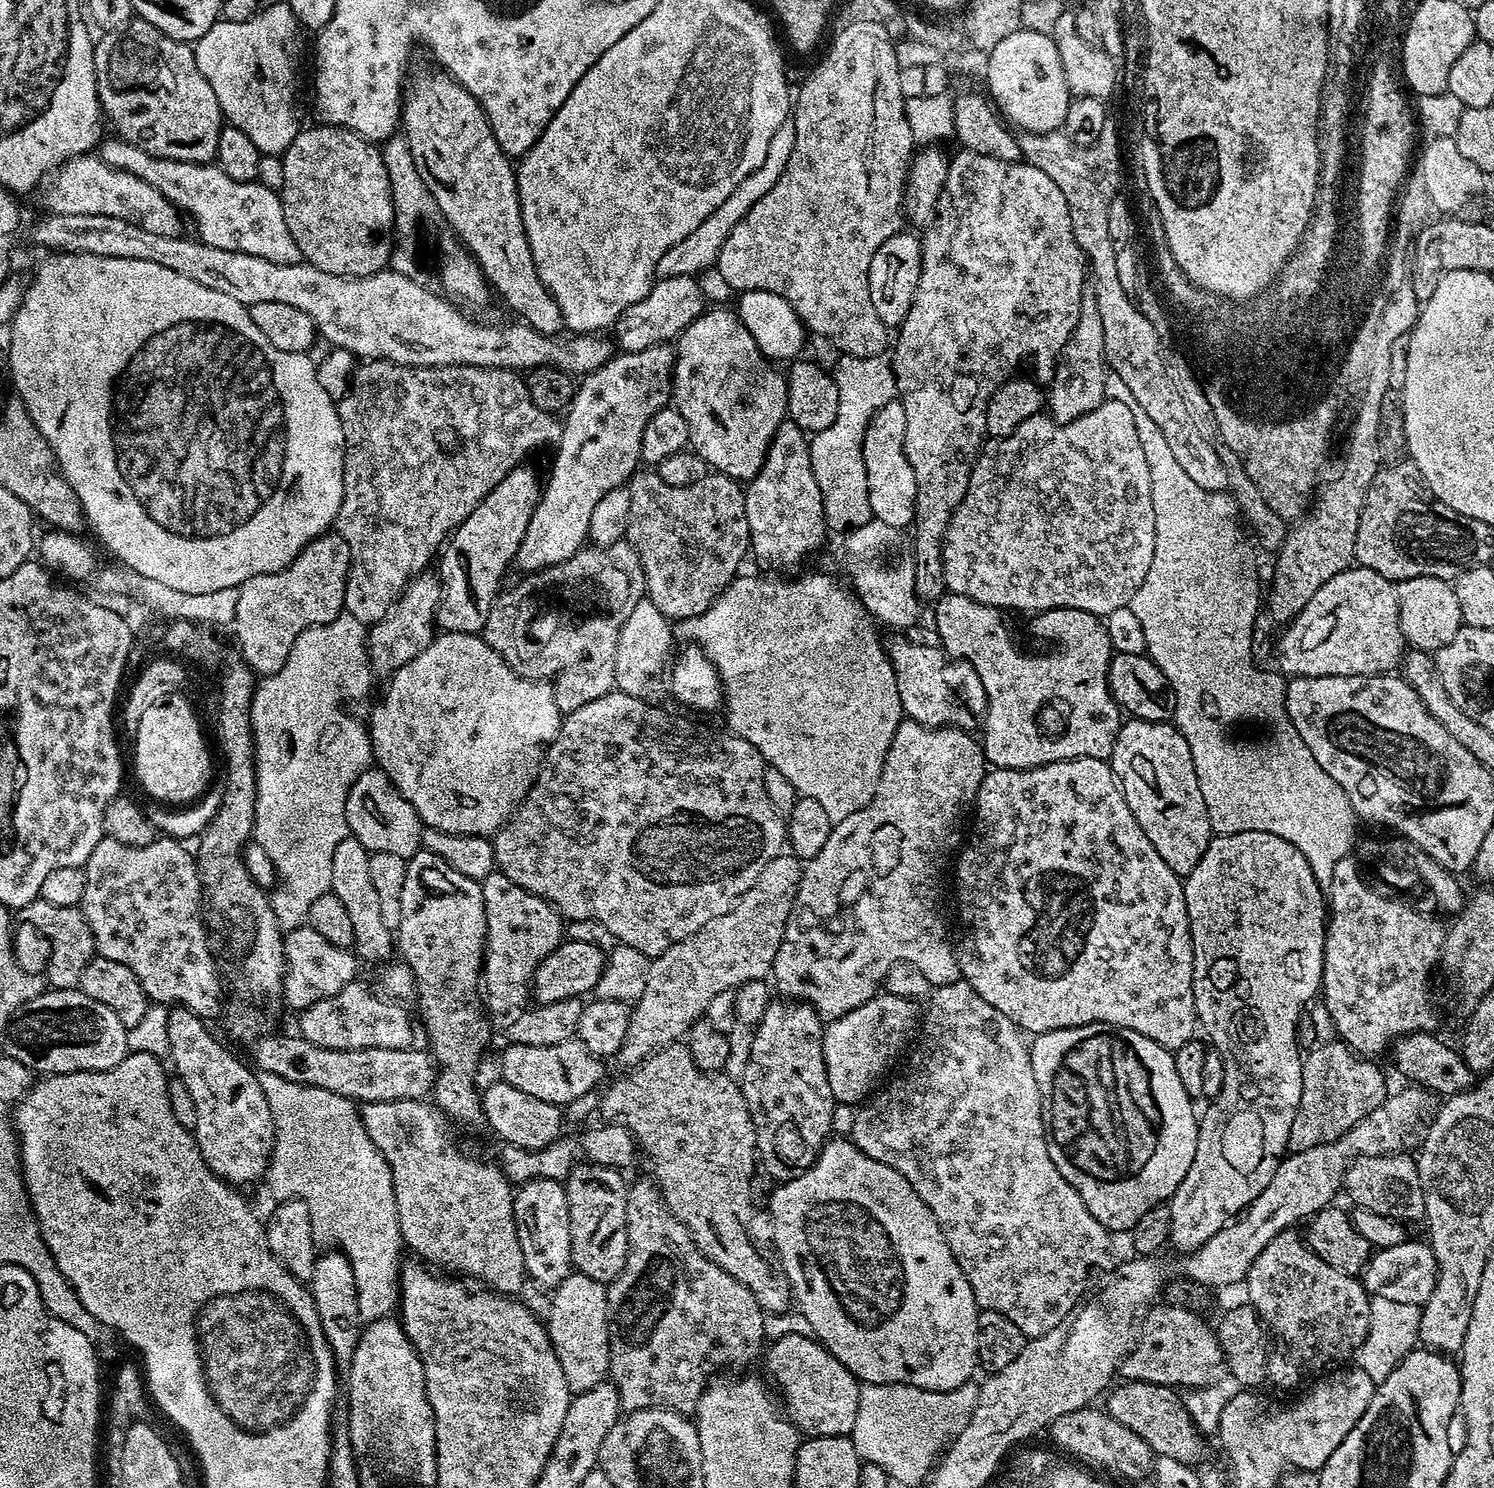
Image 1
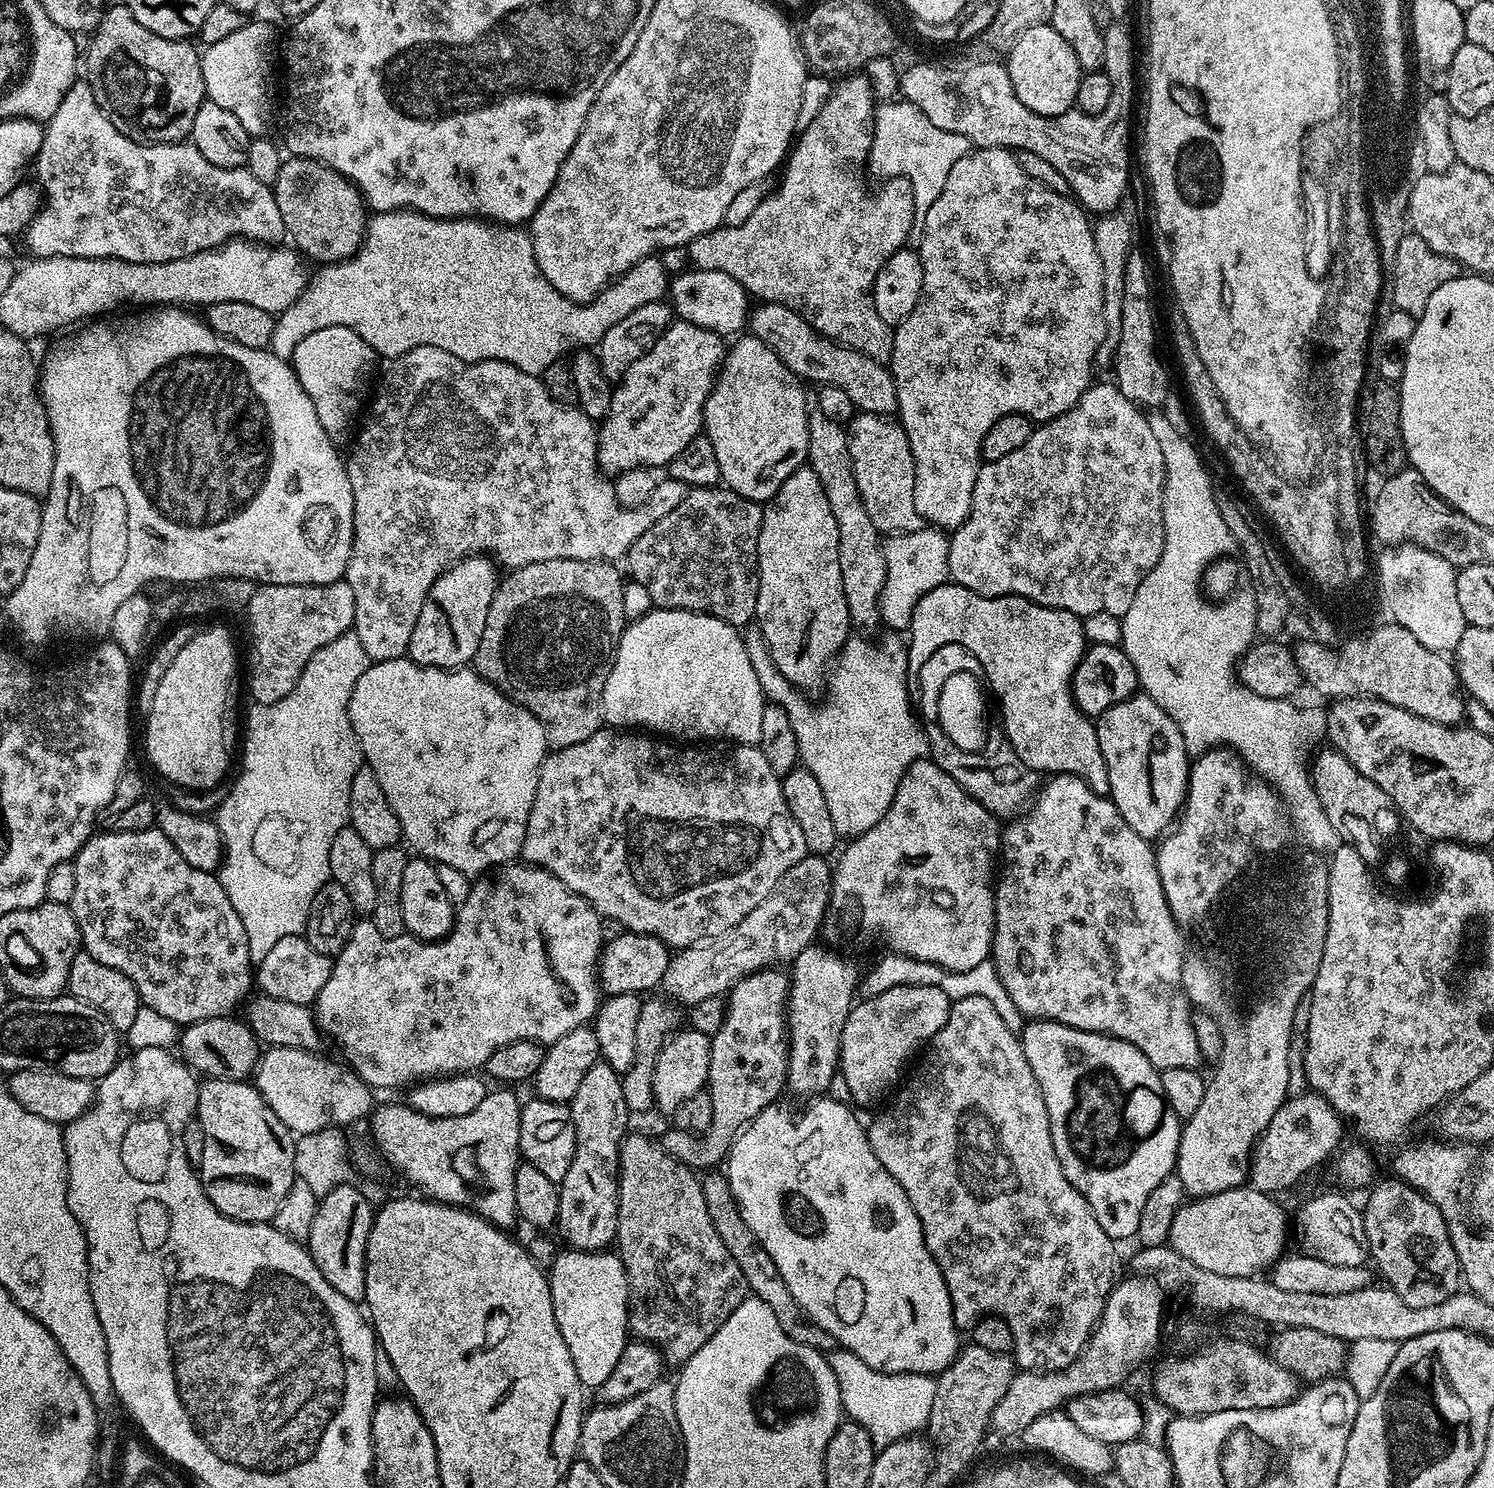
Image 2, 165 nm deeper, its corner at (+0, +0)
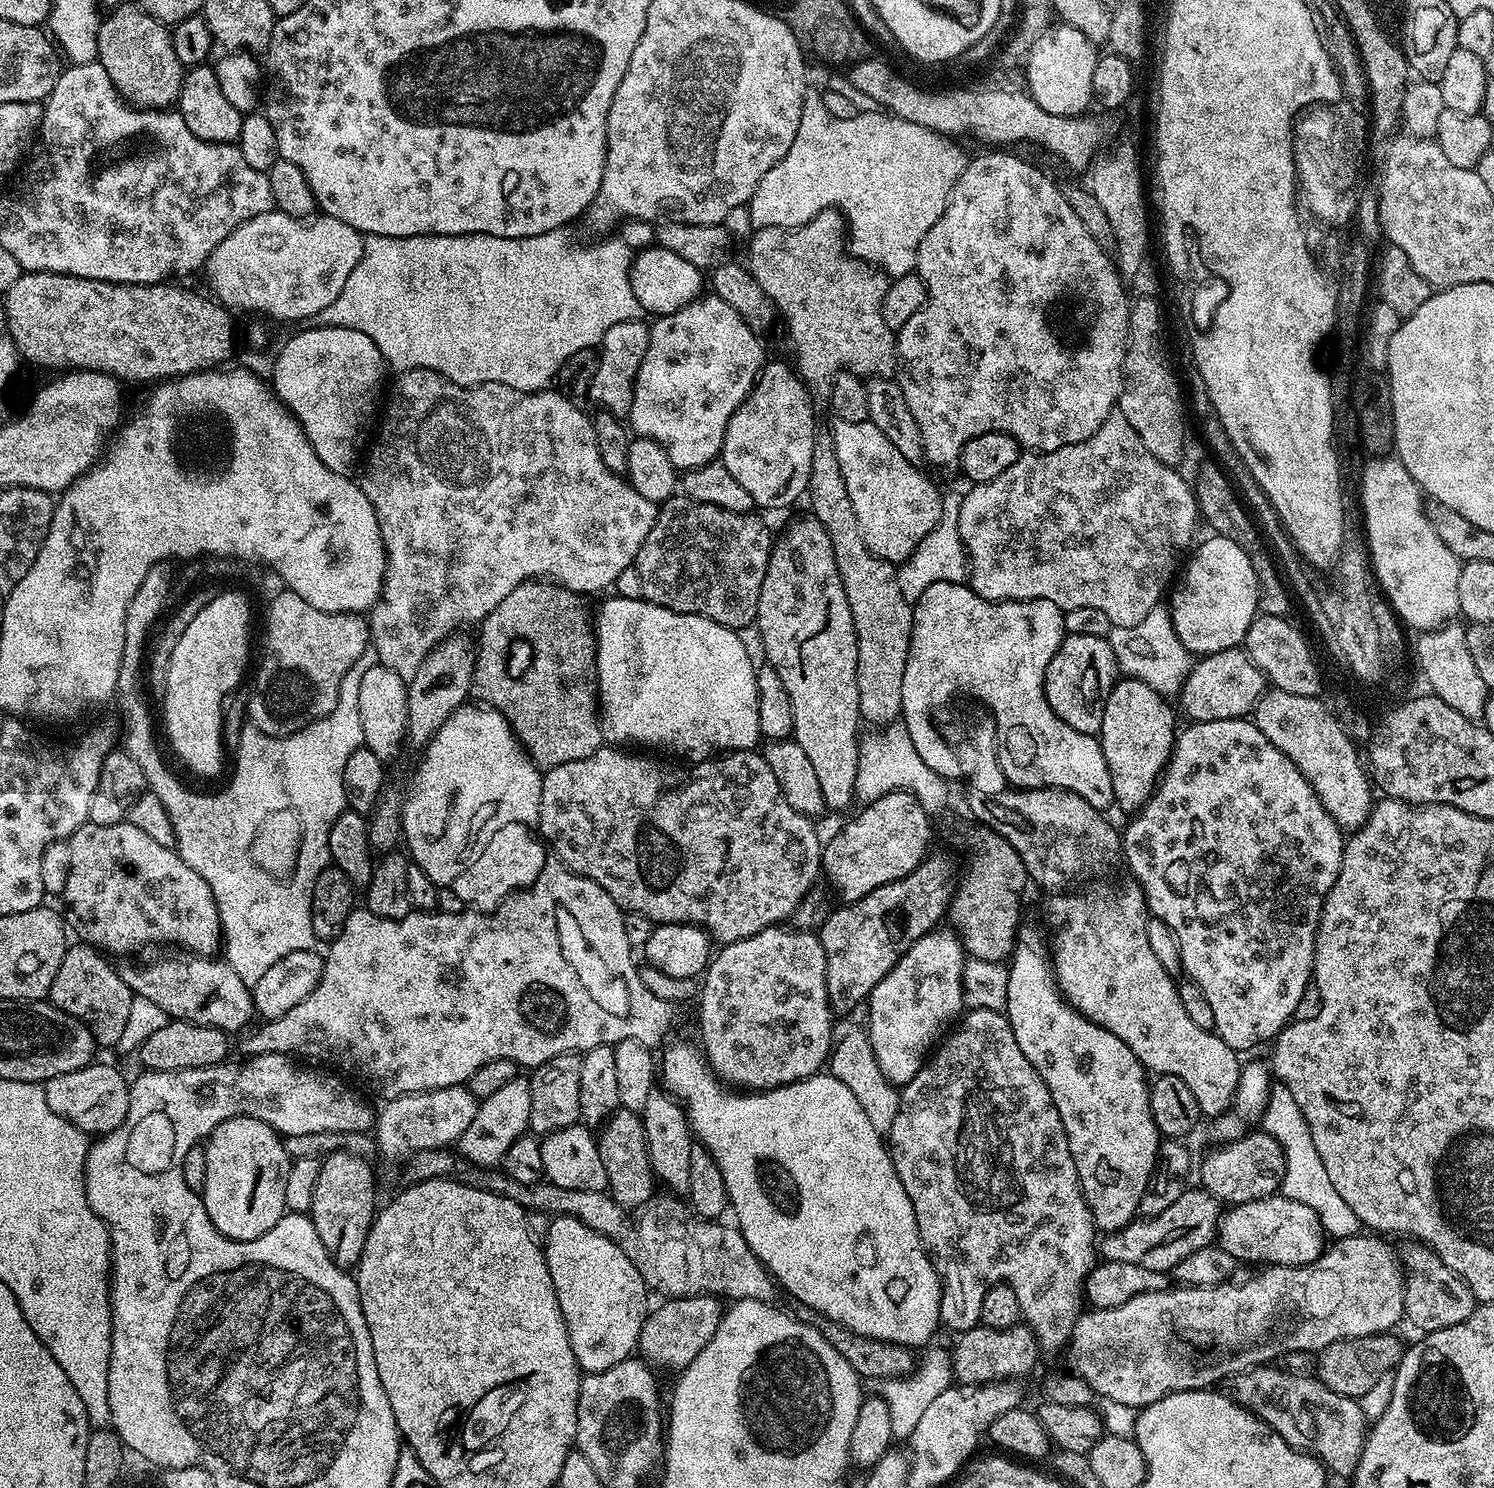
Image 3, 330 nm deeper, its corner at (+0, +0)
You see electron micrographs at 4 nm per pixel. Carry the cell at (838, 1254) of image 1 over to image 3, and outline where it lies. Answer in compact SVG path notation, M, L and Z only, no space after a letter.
M680 1040L677 1044L671 1044L663 1049L664 1061L661 1059L658 1064L659 1079L662 1084L664 1080L663 1087L668 1095L679 1100L687 1112L695 1139L703 1144L718 1162L718 1170L722 1170L722 1178L726 1182L731 1211L736 1211L735 1223L744 1235L750 1250L771 1273L772 1279L778 1282L783 1291L785 1288L793 1296L791 1299L795 1303L818 1310L818 1314L838 1322L843 1328L854 1330L854 1334L862 1334L866 1338L874 1338L887 1344L900 1344L913 1350L923 1349L929 1343L927 1340L935 1334L936 1328L941 1327L940 1279L920 1241L918 1222L914 1218L914 1206L910 1206L910 1194L906 1194L906 1186L902 1186L894 1170L892 1153L886 1147L881 1133L876 1132L874 1126L870 1126L870 1118L866 1118L866 1110L862 1110L858 1098L854 1098L854 1093L848 1087L842 1086L842 1082L838 1082L838 1078L831 1074L817 1074L781 1088L765 1088L763 1092L731 1092L720 1081L723 1079L712 1071L707 1056L695 1043L692 1045Z

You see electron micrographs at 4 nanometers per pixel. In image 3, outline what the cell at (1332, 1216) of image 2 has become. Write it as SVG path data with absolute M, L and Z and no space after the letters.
M1277 1194L1231 1205L1220 1218L1218 1246L1237 1262L1244 1262L1244 1259L1261 1260L1264 1266L1281 1264L1293 1268L1314 1262L1324 1253L1326 1233L1318 1214L1314 1214L1310 1206Z

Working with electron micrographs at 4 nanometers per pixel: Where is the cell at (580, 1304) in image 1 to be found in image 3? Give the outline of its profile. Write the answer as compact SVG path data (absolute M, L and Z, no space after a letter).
M553 1216L542 1247L554 1290L558 1294L558 1306L566 1322L570 1346L581 1369L585 1373L601 1372L629 1359L637 1351L644 1317L650 1308L650 1289L634 1262L630 1262L630 1258L626 1258L622 1249L613 1240L606 1238L606 1234L592 1230L586 1226L586 1222L578 1222L578 1218L573 1216Z

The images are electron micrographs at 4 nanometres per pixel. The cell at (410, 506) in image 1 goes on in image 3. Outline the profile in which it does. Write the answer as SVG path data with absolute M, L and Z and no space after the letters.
M410 368L397 376L400 377L396 385L393 388L391 385L386 396L386 411L378 428L378 439L366 456L368 469L364 472L362 487L366 498L370 498L374 506L384 554L388 557L382 598L370 609L370 644L375 648L376 659L383 667L397 672L404 681L410 682L415 678L421 662L439 644L443 644L457 630L463 629L460 628L463 624L479 625L520 583L543 578L581 594L600 592L603 588L611 589L619 572L635 565L638 550L642 542L646 542L646 534L650 534L656 521L658 506L642 498L642 494L638 494L638 490L634 490L623 475L611 472L606 462L602 462L590 416L582 409L575 408L572 405L575 403L559 391L523 392L514 390L514 386L501 384L475 384L473 388L464 388L460 384L451 384L437 372L425 368Z

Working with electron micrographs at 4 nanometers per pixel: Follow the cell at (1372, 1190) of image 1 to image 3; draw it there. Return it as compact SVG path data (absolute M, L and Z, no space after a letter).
M1423 1242L1399 1245L1400 1266L1404 1270L1404 1315L1407 1323L1421 1328L1421 1333L1437 1332L1466 1322L1478 1307L1478 1301L1456 1273L1451 1272L1433 1248Z

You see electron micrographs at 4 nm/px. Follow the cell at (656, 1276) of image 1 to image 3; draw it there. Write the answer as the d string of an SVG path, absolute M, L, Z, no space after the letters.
M623 1106L617 1108L599 1129L598 1143L602 1154L602 1166L606 1166L611 1196L629 1210L635 1210L639 1204L646 1203L652 1196L654 1175L648 1157L648 1139L644 1137L641 1113L632 1112Z

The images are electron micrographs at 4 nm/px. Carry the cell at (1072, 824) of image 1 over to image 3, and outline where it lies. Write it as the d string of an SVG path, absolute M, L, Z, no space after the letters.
M1129 882L1125 888L1117 890L1116 896L1104 884L1096 884L1073 896L1064 895L1053 895L1053 900L1048 904L1048 924L1052 927L1050 963L1060 995L1085 1018L1122 1038L1122 1042L1130 1046L1130 1050L1149 1073L1182 1078L1182 1082L1190 1086L1205 1117L1215 1118L1227 1112L1236 1094L1242 1067L1241 1057L1236 1049L1226 1046L1226 1042L1222 1042L1215 1031L1207 1032L1202 1030L1202 1026L1194 1026L1186 1010L1182 1010L1177 981L1168 977L1163 962L1152 949L1152 940L1148 937L1150 913L1140 885Z

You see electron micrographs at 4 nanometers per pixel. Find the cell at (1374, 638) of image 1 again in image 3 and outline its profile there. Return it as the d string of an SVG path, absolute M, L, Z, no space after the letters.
M1239 647L1227 648L1193 663L1186 682L1180 688L1180 708L1192 722L1201 720L1238 720L1247 717L1266 690L1264 675L1254 666L1247 652Z

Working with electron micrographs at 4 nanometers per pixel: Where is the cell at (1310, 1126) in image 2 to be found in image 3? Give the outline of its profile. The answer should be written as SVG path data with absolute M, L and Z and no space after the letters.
M1252 1130L1237 1140L1216 1146L1200 1164L1198 1184L1215 1200L1219 1200L1221 1205L1231 1206L1277 1195L1283 1180L1284 1152L1280 1143L1263 1130Z

